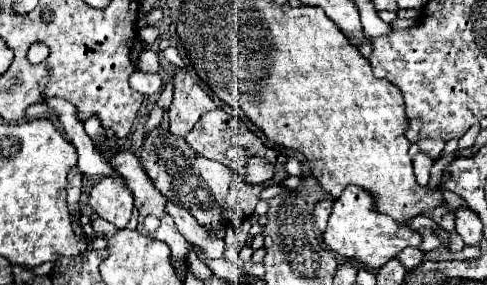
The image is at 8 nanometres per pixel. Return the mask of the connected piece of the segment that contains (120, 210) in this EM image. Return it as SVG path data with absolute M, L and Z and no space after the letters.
M104 177L90 191L90 207L116 229L124 229L130 221L134 199L122 177Z

